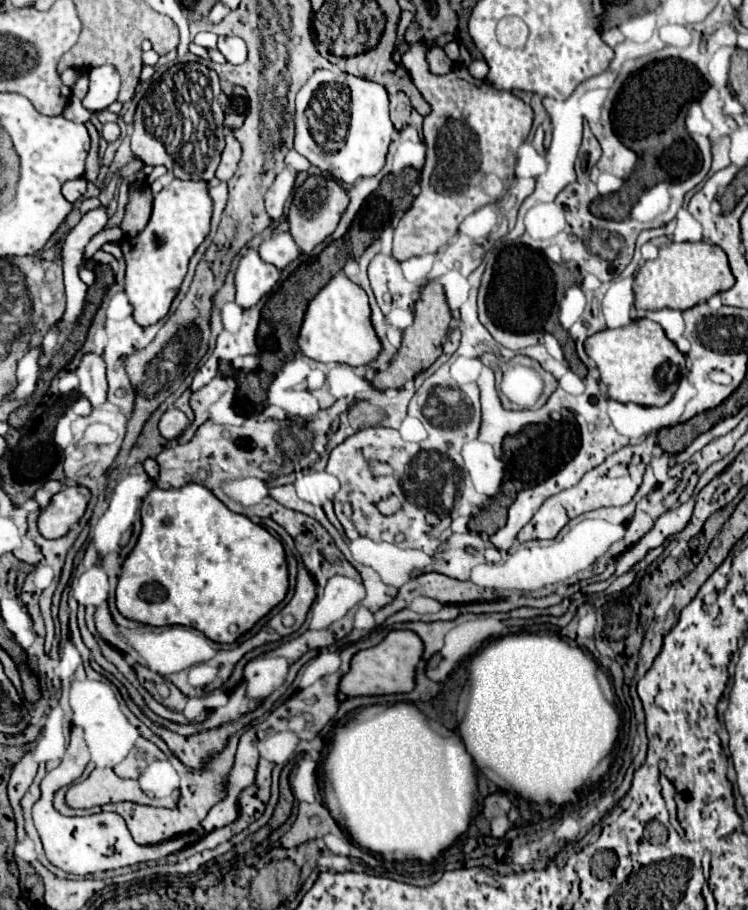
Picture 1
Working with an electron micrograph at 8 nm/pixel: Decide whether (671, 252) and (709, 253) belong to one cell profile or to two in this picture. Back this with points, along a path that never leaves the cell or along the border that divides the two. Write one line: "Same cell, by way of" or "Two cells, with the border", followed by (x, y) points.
Same cell, by way of (700, 258)

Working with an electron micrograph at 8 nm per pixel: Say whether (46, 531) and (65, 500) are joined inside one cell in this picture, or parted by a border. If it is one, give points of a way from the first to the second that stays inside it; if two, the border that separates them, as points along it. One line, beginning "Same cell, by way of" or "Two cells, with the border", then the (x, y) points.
Same cell, by way of (57, 516)

